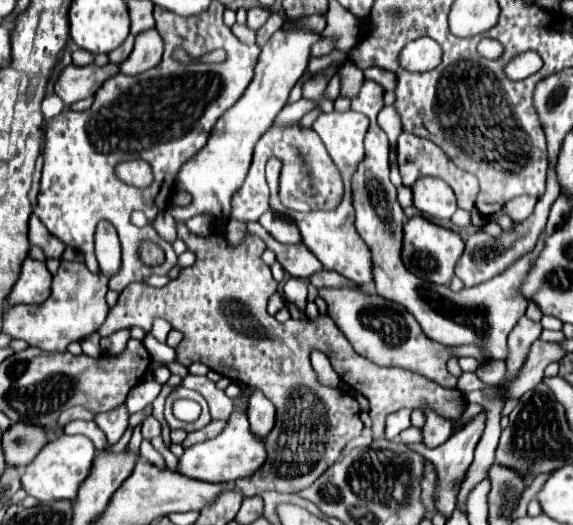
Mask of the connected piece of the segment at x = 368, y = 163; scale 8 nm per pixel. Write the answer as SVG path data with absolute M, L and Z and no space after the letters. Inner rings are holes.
M365 81L361 93L351 99L351 109L369 117L371 125L365 135L365 159L359 163L353 175L353 199L355 199L355 227L361 239L373 253L373 283L377 295L403 305L421 325L423 333L441 345L481 345L485 349L485 361L507 359L507 335L513 331L517 321L525 315L527 301L521 297L521 281L531 269L535 257L543 249L545 233L533 253L515 261L501 275L479 283L469 289L453 293L449 285L425 283L413 273L407 273L401 263L401 243L403 243L403 221L405 213L397 201L397 189L389 181L389 141L385 131L377 125L377 113L383 109L385 89L375 81Z

